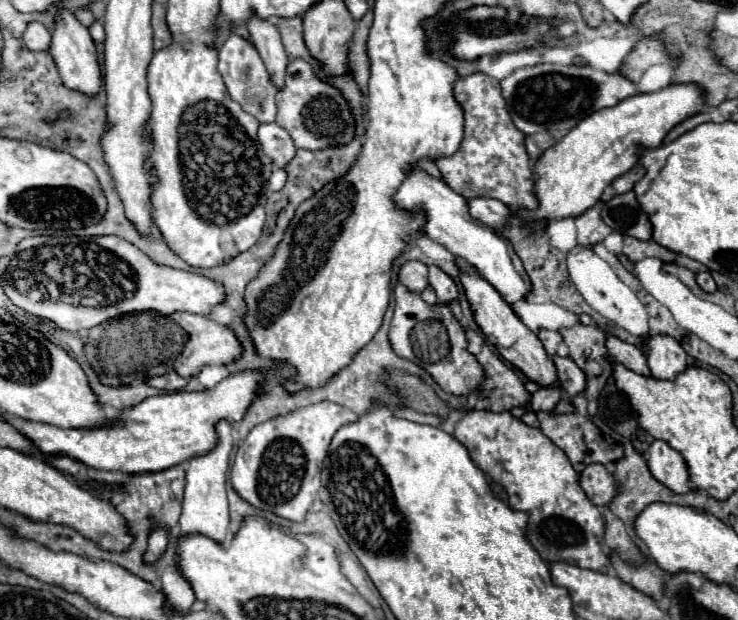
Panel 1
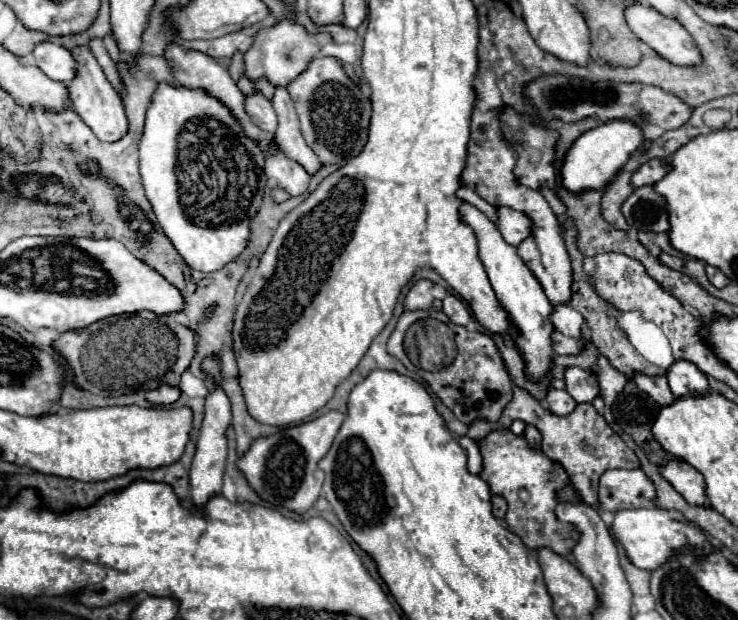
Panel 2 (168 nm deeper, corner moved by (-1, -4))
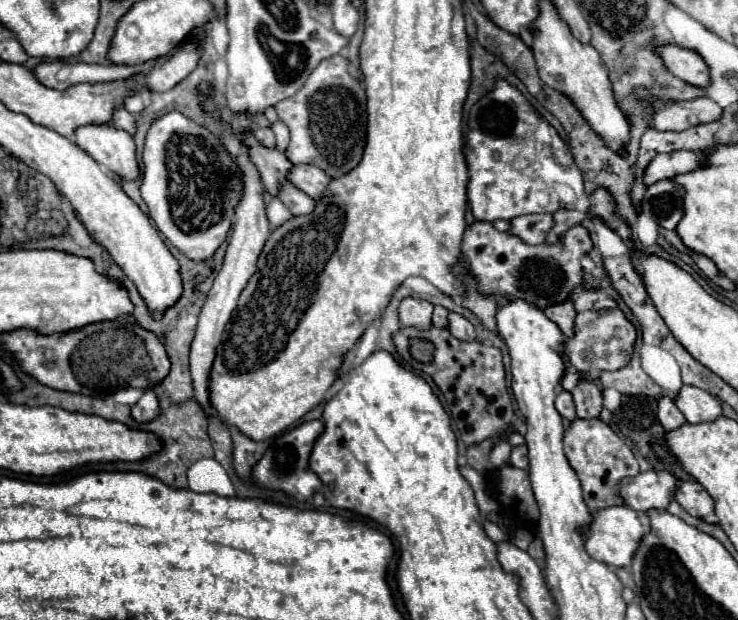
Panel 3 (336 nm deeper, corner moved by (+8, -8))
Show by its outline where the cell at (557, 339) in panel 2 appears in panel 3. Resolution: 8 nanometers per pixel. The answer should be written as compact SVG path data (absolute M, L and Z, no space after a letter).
M588 309L576 315L576 333L574 337L566 339L564 351L570 363L580 373L586 373L592 367L598 371L616 371L628 365L628 361L632 359L636 337L638 337L636 327L626 319L626 315L620 309L600 309L600 311Z

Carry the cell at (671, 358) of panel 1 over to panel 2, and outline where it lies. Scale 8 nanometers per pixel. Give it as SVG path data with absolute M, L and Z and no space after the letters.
M675 359L673 365L667 369L665 377L667 377L671 393L675 397L683 397L689 393L701 395L701 393L709 391L705 375L697 369L697 365L693 365L691 361L685 361L685 359Z

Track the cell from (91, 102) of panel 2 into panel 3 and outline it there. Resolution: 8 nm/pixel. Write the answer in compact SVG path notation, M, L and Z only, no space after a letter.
M86 125L76 131L76 143L112 177L134 181L140 177L132 135L114 125Z

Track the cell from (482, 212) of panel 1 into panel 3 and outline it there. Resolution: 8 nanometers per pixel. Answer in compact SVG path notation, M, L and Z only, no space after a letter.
M534 213L534 215L520 215L510 221L512 229L510 233L518 235L522 241L530 245L540 245L546 241L546 235L554 227L554 219L550 213Z

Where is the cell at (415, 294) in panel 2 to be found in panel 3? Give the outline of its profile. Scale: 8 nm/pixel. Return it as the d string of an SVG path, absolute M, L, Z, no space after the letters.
M406 297L400 303L400 323L402 323L402 327L428 329L432 325L432 311L434 311L432 303L424 301L424 299Z

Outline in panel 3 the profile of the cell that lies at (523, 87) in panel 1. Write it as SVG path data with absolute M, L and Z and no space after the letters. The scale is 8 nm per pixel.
M648 97L656 107L654 129L658 131L684 131L694 125L712 123L722 117L722 107L710 97L696 97L692 101L680 101L664 105L656 97Z

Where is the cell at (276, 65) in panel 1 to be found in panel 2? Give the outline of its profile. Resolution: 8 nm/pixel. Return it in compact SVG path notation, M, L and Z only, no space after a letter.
M275 89L273 107L275 107L275 113L279 117L279 127L275 133L277 143L281 145L285 155L289 159L297 161L299 165L303 165L309 175L315 173L321 167L321 161L313 153L313 149L309 149L309 145L305 143L305 139L301 135L295 105L293 105L293 99L289 97L287 89Z

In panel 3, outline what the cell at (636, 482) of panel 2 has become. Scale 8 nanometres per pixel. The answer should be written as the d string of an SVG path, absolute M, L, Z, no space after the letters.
M646 471L620 481L620 495L636 511L664 511L678 491L678 477L668 471Z

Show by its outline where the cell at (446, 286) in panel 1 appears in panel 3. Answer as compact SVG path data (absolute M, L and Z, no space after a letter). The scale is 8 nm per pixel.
M450 313L448 319L450 319L448 331L450 331L456 339L460 339L460 341L476 341L474 325L472 325L466 317L462 317L462 315L458 315L458 313Z

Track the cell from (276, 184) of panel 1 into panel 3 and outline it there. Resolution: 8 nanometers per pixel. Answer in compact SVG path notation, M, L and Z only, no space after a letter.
M272 199L272 203L266 207L266 215L268 215L268 221L272 223L272 227L280 227L280 225L284 225L284 221L290 221L294 217L280 199Z

